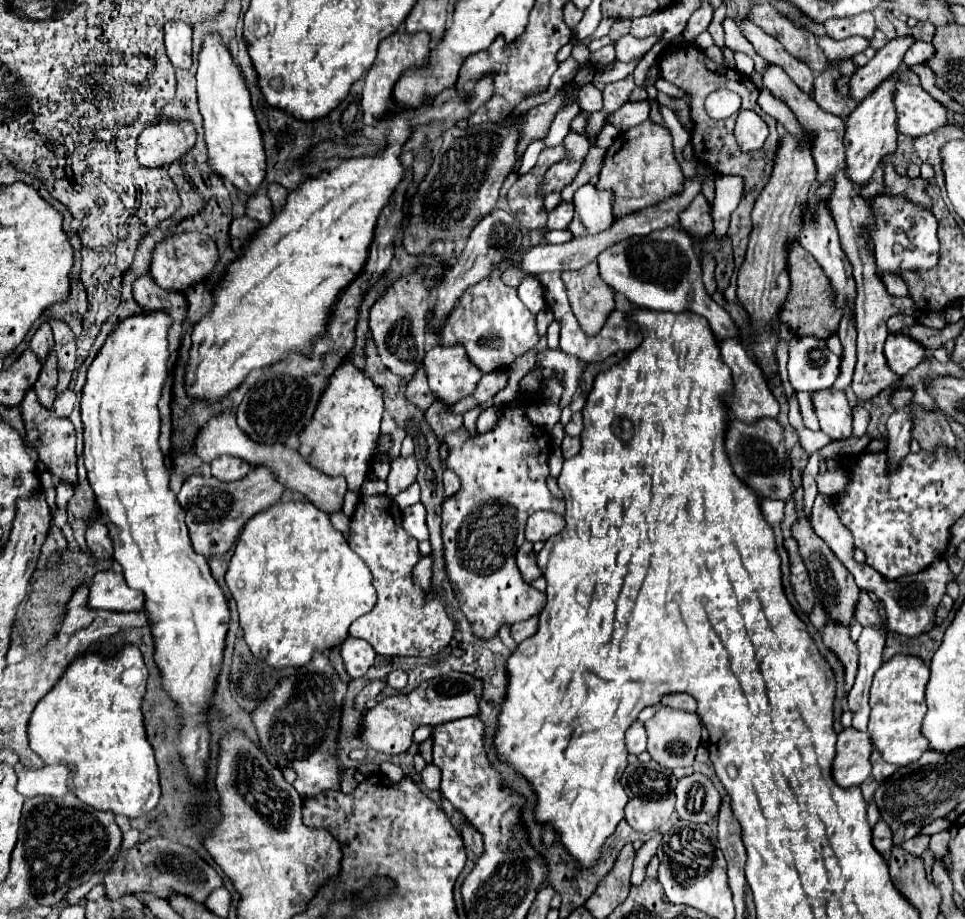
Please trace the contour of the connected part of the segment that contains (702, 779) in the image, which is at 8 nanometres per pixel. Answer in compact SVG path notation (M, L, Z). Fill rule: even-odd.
M699 772L681 778L675 786L675 796L675 812L685 822L707 824L719 812L721 794L715 784Z

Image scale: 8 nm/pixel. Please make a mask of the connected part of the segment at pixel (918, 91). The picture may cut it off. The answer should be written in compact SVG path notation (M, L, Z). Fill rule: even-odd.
M899 82L893 94L897 110L897 130L905 136L923 136L947 124L945 108L921 86Z

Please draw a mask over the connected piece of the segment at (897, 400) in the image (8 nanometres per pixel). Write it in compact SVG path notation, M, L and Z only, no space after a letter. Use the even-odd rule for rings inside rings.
M899 388L893 396L891 396L891 404L895 406L895 408L901 408L901 406L905 406L905 404L909 404L909 400L911 400L911 396L913 396L913 392L911 390L905 390L905 388Z

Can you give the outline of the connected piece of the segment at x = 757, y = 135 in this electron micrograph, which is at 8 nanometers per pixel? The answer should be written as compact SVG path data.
M741 110L737 116L737 124L734 127L736 141L743 152L759 150L763 142L767 140L767 124L761 116L749 110Z

